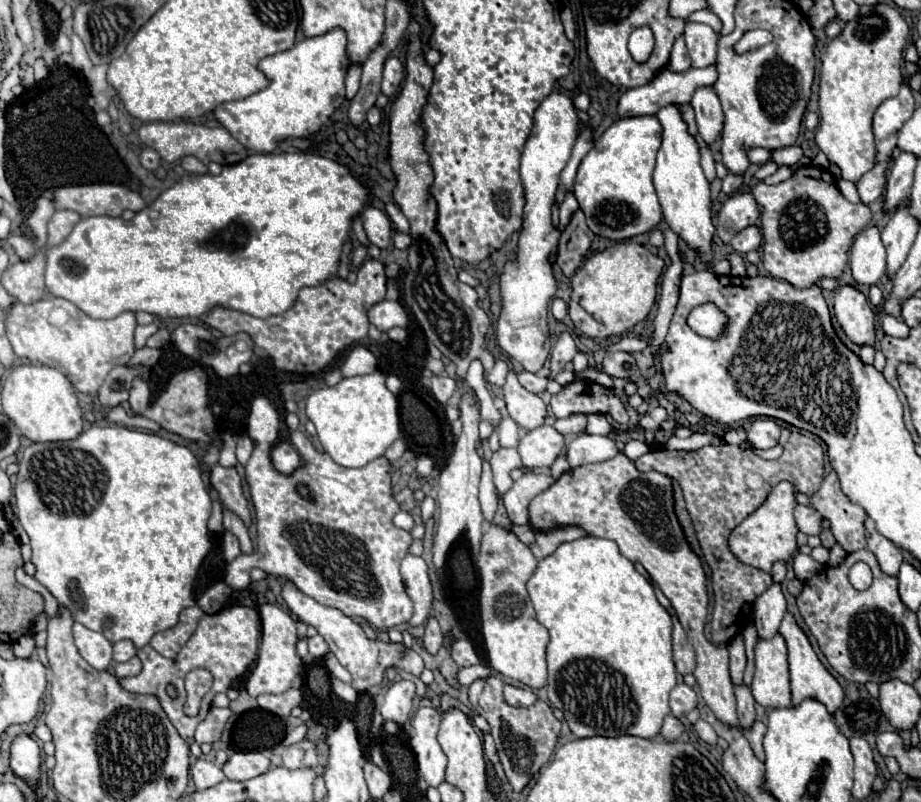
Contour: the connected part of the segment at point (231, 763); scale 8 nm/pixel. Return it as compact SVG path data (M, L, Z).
M233 751L228 761L222 765L222 771L232 781L246 781L268 771L268 757L258 751Z

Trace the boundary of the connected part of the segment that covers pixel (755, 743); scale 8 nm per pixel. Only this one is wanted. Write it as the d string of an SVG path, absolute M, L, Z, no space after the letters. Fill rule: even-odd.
M756 721L756 723L752 725L752 731L744 731L746 739L748 739L750 745L752 745L752 751L756 753L756 757L758 757L760 761L764 761L764 749L762 749L764 733L766 733L766 725L764 725L762 721Z

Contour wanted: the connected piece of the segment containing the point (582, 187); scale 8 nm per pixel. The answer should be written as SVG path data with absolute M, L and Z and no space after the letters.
M656 115L616 119L602 137L594 141L578 167L572 191L586 215L588 227L596 235L622 241L652 231L660 223L662 209L652 185L652 171L660 143L662 125Z

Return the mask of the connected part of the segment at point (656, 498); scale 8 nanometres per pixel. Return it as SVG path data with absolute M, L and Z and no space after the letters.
M624 453L604 461L580 465L566 471L552 487L530 501L530 527L534 531L552 531L558 527L580 527L592 537L604 537L618 543L620 553L640 563L658 583L660 591L670 599L678 619L688 633L696 651L694 677L706 705L724 723L738 725L734 685L728 673L728 649L714 645L704 637L708 617L706 573L700 557L692 551L674 511L672 479L658 471L642 473Z

